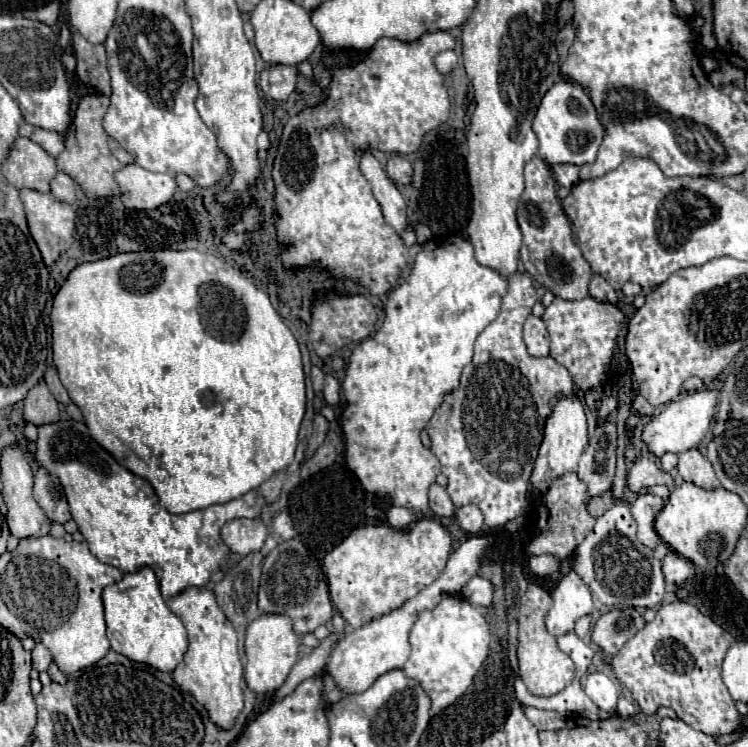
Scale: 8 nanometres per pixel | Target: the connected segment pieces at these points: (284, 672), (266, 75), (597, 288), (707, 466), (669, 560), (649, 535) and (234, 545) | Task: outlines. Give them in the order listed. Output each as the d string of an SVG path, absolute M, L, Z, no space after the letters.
M261 614L247 628L245 656L247 656L245 664L247 686L253 692L261 694L277 690L289 676L299 656L299 634L293 630L293 620L289 616L279 616L279 614Z
M275 64L275 66L269 66L261 72L259 86L273 100L287 100L287 96L295 90L297 80L299 80L297 66Z
M595 276L589 284L589 294L599 300L599 302L609 302L609 304L617 304L619 298L617 298L617 292L601 278L601 276Z
M695 448L687 450L687 452L681 452L679 454L679 474L683 476L685 482L693 482L695 486L699 488L719 488L719 480L715 476L715 470L711 466L711 462Z
M669 552L663 560L663 576L665 576L665 582L671 584L671 586L679 586L679 584L685 584L689 578L693 578L695 574L695 566L693 562L689 562L687 558L675 554L675 552Z
M655 494L637 496L635 502L631 504L631 514L637 522L637 540L649 548L655 548L661 542L659 534L653 528L655 516L661 512L661 508L663 508L663 500Z
M247 518L231 520L221 530L221 538L229 546L229 550L241 556L261 550L267 540L267 534L267 526L261 520Z

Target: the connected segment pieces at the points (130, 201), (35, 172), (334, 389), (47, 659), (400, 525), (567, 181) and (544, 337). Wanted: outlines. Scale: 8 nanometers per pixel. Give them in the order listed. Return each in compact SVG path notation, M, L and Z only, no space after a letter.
M127 164L115 174L121 200L129 210L153 210L171 200L177 190L171 174L155 174L137 164Z
M19 136L1 164L3 176L15 188L33 188L39 192L49 190L49 182L57 174L55 158L51 158L39 144Z
M325 376L325 388L323 388L323 396L327 400L327 404L337 404L339 402L339 382L333 376Z
M35 644L35 648L31 650L31 656L33 656L33 668L39 670L39 672L47 670L49 664L51 664L51 660L53 660L51 652L43 644Z
M391 506L387 510L387 522L391 528L397 528L397 530L405 530L409 528L413 522L415 522L415 516L405 510L405 508L397 508L397 506Z
M573 164L551 166L551 174L561 186L567 186L567 188L573 188L579 182L579 168Z
M529 316L523 328L523 340L527 346L527 352L531 356L547 356L549 354L549 334L541 318Z

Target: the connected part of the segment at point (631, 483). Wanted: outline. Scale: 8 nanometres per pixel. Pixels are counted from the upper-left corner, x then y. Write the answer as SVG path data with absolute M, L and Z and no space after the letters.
M641 458L633 466L629 466L629 474L627 474L627 486L629 486L629 490L639 492L641 486L655 486L655 484L663 484L669 490L675 488L673 476L669 472L661 470L649 458Z

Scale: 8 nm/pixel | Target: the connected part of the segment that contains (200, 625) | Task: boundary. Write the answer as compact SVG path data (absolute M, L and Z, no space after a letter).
M187 588L179 596L167 600L167 606L179 616L189 634L185 660L173 672L175 684L207 710L209 720L217 728L231 730L243 710L243 666L237 652L237 634L231 622L219 610L209 588Z

